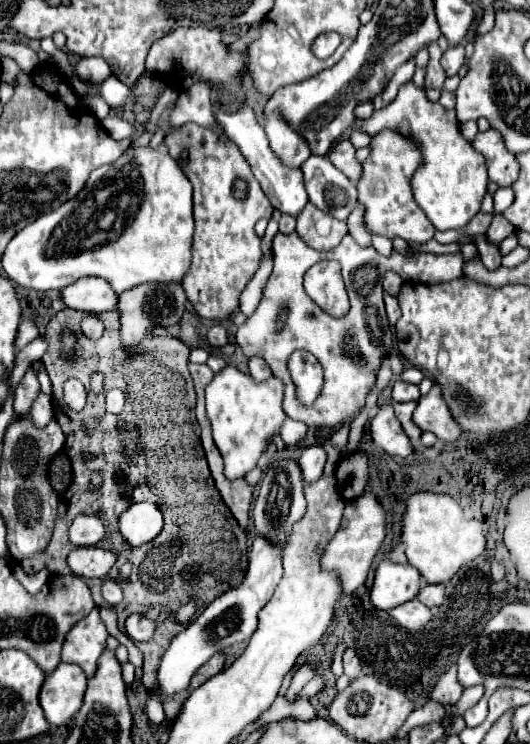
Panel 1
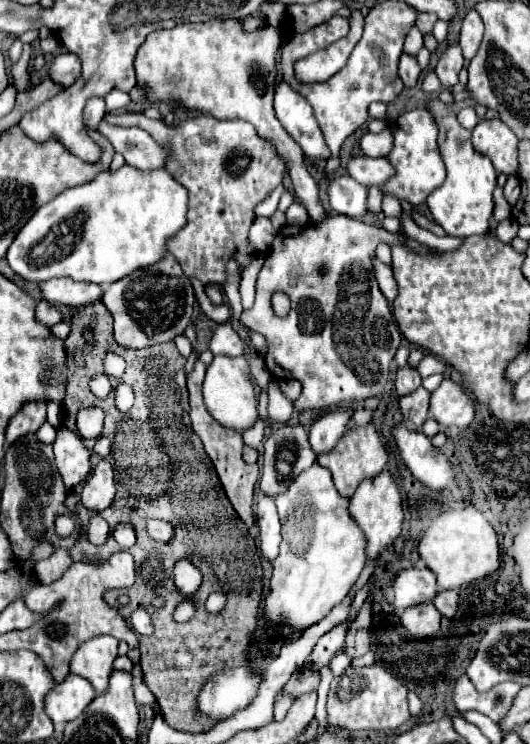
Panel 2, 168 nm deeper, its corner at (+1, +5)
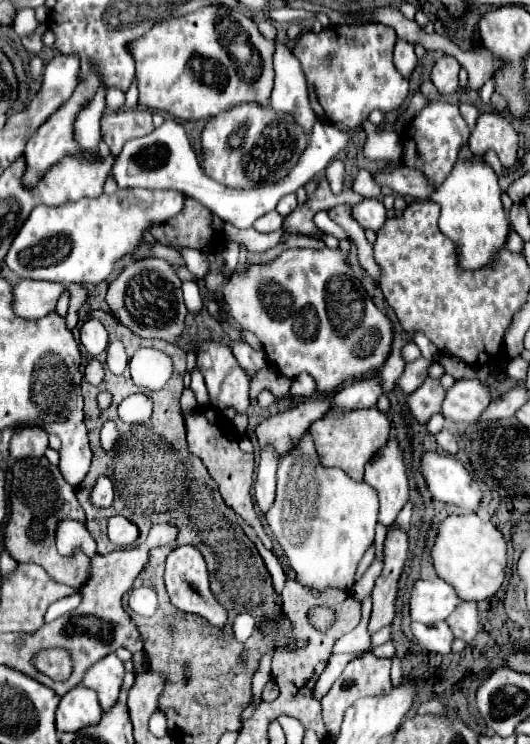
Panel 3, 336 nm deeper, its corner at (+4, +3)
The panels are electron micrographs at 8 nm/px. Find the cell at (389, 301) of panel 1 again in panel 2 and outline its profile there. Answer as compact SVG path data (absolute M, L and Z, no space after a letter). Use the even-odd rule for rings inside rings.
M376 257L372 259L372 265L374 265L374 273L376 273L376 281L378 281L380 291L384 293L384 297L388 301L394 301L396 299L396 281L392 277L392 267L390 265L384 265Z

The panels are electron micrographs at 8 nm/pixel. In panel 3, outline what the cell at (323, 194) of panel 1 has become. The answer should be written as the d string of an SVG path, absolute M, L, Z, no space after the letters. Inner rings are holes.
M365 197L361 203L351 205L353 209L353 219L363 227L363 229L381 229L381 223L385 223L385 213L387 209L383 207L381 201L375 197Z

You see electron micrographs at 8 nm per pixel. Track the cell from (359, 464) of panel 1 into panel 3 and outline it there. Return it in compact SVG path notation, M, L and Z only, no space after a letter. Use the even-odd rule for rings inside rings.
M369 407L365 411L349 411L349 413L333 411L325 415L321 421L315 421L313 427L309 427L309 433L313 437L313 443L323 467L343 469L353 481L361 481L365 465L389 441L389 421L375 407Z

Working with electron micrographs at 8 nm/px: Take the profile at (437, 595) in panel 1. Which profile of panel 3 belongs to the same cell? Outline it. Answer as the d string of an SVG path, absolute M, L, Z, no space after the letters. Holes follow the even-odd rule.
M475 601L459 603L457 609L447 617L447 625L455 637L463 639L465 643L473 641L473 637L477 635L477 625L479 625L477 603Z

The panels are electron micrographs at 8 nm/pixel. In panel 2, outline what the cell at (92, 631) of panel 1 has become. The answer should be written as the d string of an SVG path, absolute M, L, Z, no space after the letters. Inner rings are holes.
M110 635L94 637L78 647L72 657L70 671L92 683L96 693L108 691L108 677L114 671L114 659L118 655L118 639Z

